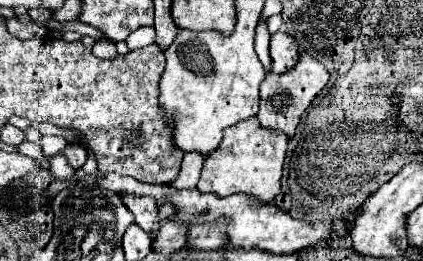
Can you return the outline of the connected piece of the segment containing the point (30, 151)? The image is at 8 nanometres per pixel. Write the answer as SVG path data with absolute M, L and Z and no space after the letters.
M24 141L21 143L21 153L33 159L37 159L43 168L49 169L48 159L44 158L42 150L40 153L40 149L36 144Z

